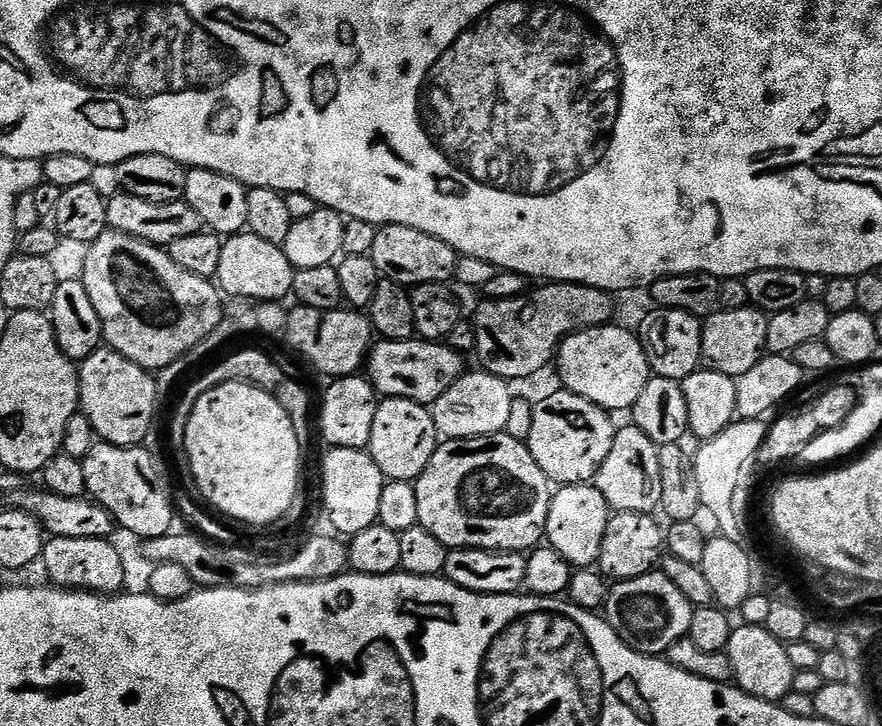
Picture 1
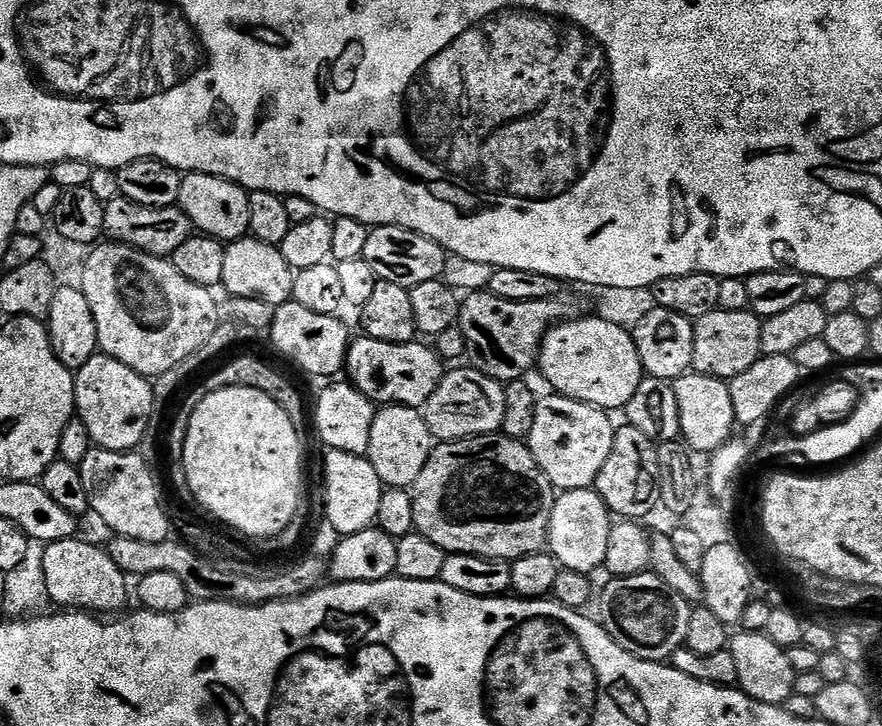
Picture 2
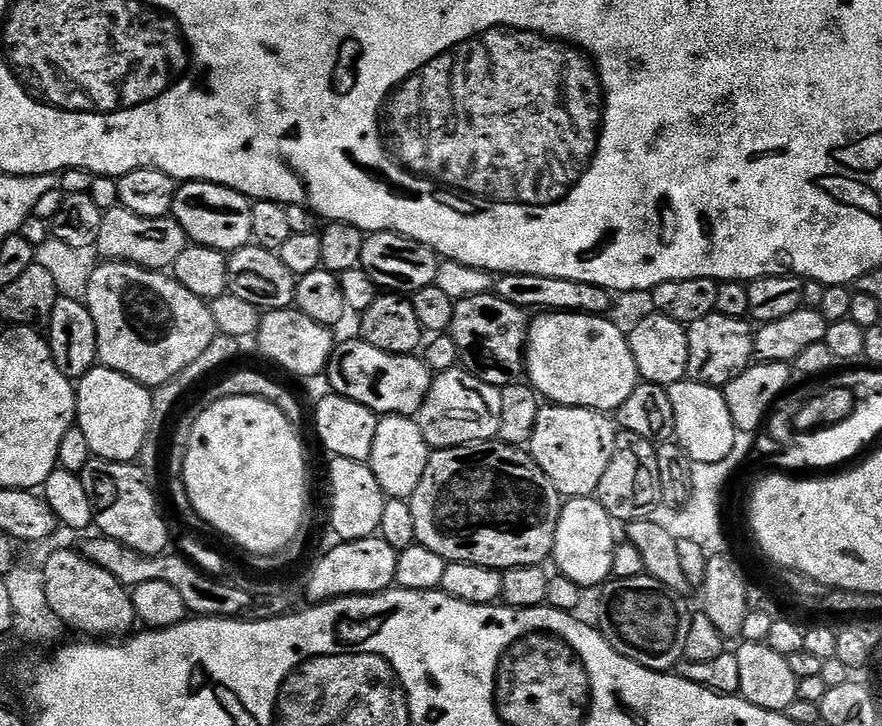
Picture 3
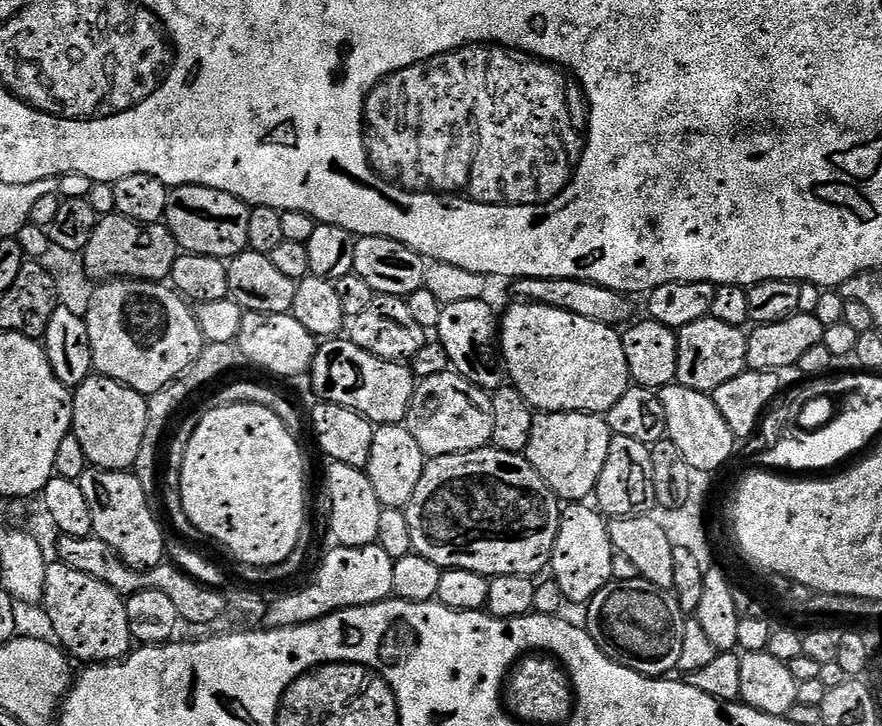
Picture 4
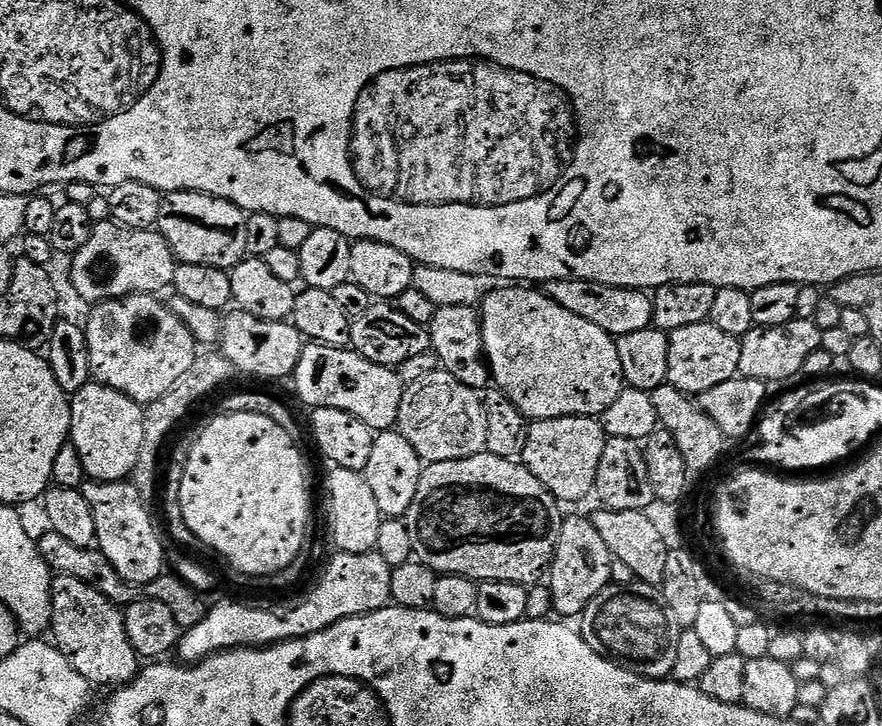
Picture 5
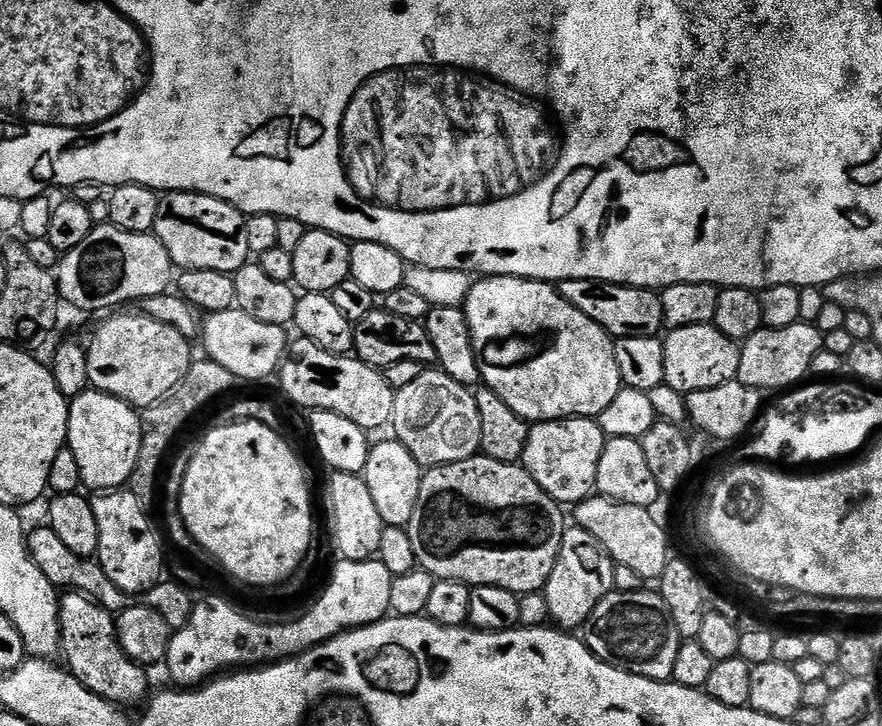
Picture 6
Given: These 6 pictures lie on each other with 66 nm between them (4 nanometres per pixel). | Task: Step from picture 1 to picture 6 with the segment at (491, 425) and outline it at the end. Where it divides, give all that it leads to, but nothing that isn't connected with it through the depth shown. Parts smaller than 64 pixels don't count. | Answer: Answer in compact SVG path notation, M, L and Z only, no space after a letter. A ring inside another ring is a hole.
M425 370L418 378L414 378L414 382L410 382L410 386L402 386L396 389L396 397L394 398L394 414L390 421L390 428L393 428L395 439L402 442L402 446L406 446L406 450L410 450L410 454L414 454L414 458L421 466L428 468L437 468L440 464L449 464L450 462L462 462L466 458L477 455L480 452L480 439L482 438L482 421L478 419L478 402L476 401L473 389L466 384L454 382L454 378L450 378L443 370Z

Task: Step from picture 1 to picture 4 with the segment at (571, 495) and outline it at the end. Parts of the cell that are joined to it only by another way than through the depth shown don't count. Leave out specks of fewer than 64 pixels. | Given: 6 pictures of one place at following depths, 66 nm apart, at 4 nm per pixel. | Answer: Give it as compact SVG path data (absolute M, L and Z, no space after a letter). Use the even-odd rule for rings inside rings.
M569 503L560 513L558 538L554 542L550 565L551 579L558 582L565 601L587 605L612 579L613 555L608 520L591 503Z

